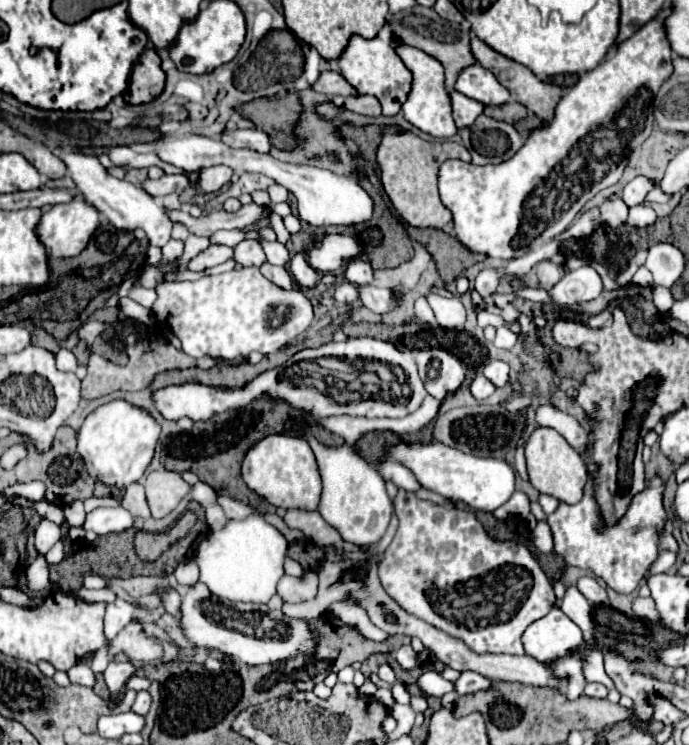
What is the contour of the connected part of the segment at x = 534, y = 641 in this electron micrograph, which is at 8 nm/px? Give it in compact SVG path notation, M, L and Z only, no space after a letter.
M552 607L548 615L540 617L540 621L532 621L522 637L524 651L536 661L562 659L576 651L582 641L580 627L558 607Z

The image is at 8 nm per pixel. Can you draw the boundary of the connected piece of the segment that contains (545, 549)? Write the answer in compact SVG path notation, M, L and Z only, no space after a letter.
M538 521L534 531L532 531L532 543L542 551L542 553L552 553L554 545L552 545L552 533L546 521Z

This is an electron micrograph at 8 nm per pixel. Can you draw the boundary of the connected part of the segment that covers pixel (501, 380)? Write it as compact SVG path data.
M490 361L484 365L482 373L484 377L488 377L496 387L504 387L508 381L510 381L510 375L508 375L508 365L504 361Z

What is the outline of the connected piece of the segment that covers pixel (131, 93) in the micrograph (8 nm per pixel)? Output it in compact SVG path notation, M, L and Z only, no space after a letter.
M144 49L138 57L136 65L132 67L128 89L124 91L126 103L140 105L156 99L164 89L164 71L160 67L162 59L158 57L156 49Z

